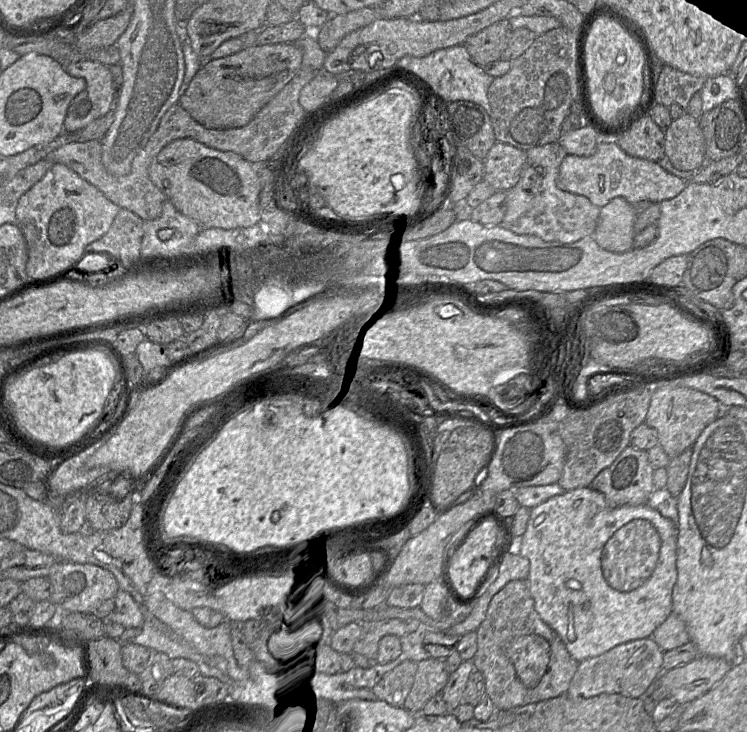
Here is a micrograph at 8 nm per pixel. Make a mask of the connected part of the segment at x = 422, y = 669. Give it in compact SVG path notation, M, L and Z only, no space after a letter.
M426 659L418 662L413 683L401 708L411 712L419 712L424 704L445 687L449 674L444 660Z

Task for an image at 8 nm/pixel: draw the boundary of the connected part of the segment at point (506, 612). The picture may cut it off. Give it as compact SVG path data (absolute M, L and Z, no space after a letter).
M527 580L510 581L492 598L476 636L477 651L471 661L482 674L486 695L497 711L567 694L579 662L571 656L560 636L539 617Z

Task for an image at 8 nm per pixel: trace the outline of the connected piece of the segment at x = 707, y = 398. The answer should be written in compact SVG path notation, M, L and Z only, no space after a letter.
M663 384L653 389L645 424L657 431L659 445L672 459L691 448L706 426L723 413L725 409L720 402L709 394L692 388Z

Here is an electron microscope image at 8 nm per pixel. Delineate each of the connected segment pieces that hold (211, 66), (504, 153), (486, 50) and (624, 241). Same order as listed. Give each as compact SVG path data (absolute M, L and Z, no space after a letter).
M295 43L253 45L234 54L203 61L178 103L208 128L236 128L248 124L302 68L302 50Z
M495 142L484 163L484 178L496 191L508 191L519 181L526 162L526 151Z
M508 18L502 19L470 36L464 43L471 59L481 67L500 60L512 32Z
M624 198L612 199L600 208L600 214L594 234L591 236L597 244L614 253L629 251L633 248L635 237L634 222L636 210Z

